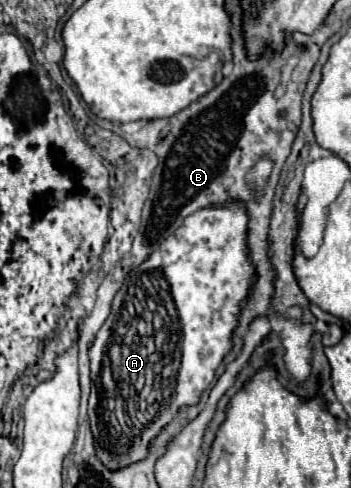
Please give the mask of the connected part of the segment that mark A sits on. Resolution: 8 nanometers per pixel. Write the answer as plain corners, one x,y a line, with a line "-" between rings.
231,200
231,204
221,204
219,208
201,208
187,216
187,220
139,264
139,270
131,268
117,290
111,302
111,314
89,348
91,394
87,404
95,456
99,456
111,472
145,460
153,440
175,420
179,408
199,402
203,390
215,380
217,366
231,352
231,334
239,326
243,302
257,282
247,232
249,214
241,200

